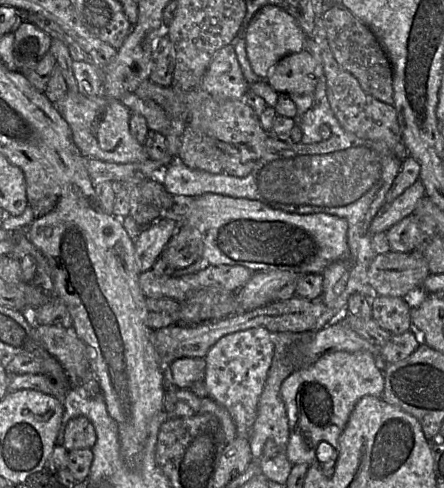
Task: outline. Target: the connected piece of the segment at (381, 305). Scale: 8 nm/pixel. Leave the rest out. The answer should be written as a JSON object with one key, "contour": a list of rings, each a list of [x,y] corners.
{"contour":[[[374,295],[371,298],[372,318],[392,335],[410,331],[411,308],[402,297]]]}

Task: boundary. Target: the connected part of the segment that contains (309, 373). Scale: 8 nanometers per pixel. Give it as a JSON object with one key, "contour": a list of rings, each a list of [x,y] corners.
{"contour":[[[371,351],[327,352],[313,364],[294,370],[283,381],[280,394],[285,404],[290,432],[286,453],[292,465],[315,464],[316,450],[321,442],[327,442],[336,449],[339,437],[357,402],[364,396],[382,397],[384,375],[378,359]]]}

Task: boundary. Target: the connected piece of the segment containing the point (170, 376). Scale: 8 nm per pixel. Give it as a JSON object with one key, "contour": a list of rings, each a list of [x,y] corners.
{"contour":[[[182,357],[166,366],[167,380],[178,388],[191,386],[204,380],[206,374],[206,360],[201,357]]]}

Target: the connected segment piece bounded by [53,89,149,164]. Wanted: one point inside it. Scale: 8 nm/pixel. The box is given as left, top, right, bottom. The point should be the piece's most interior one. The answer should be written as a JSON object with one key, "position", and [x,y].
{"position":[100,128]}

